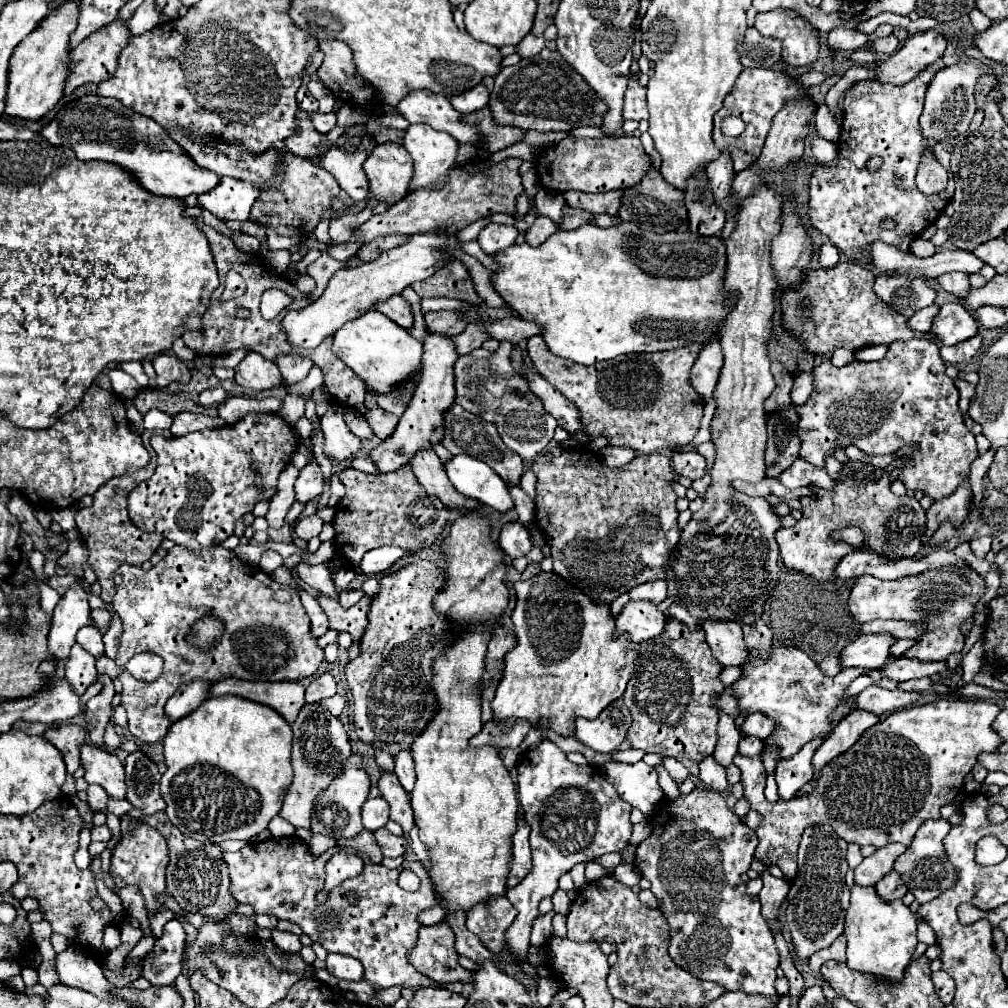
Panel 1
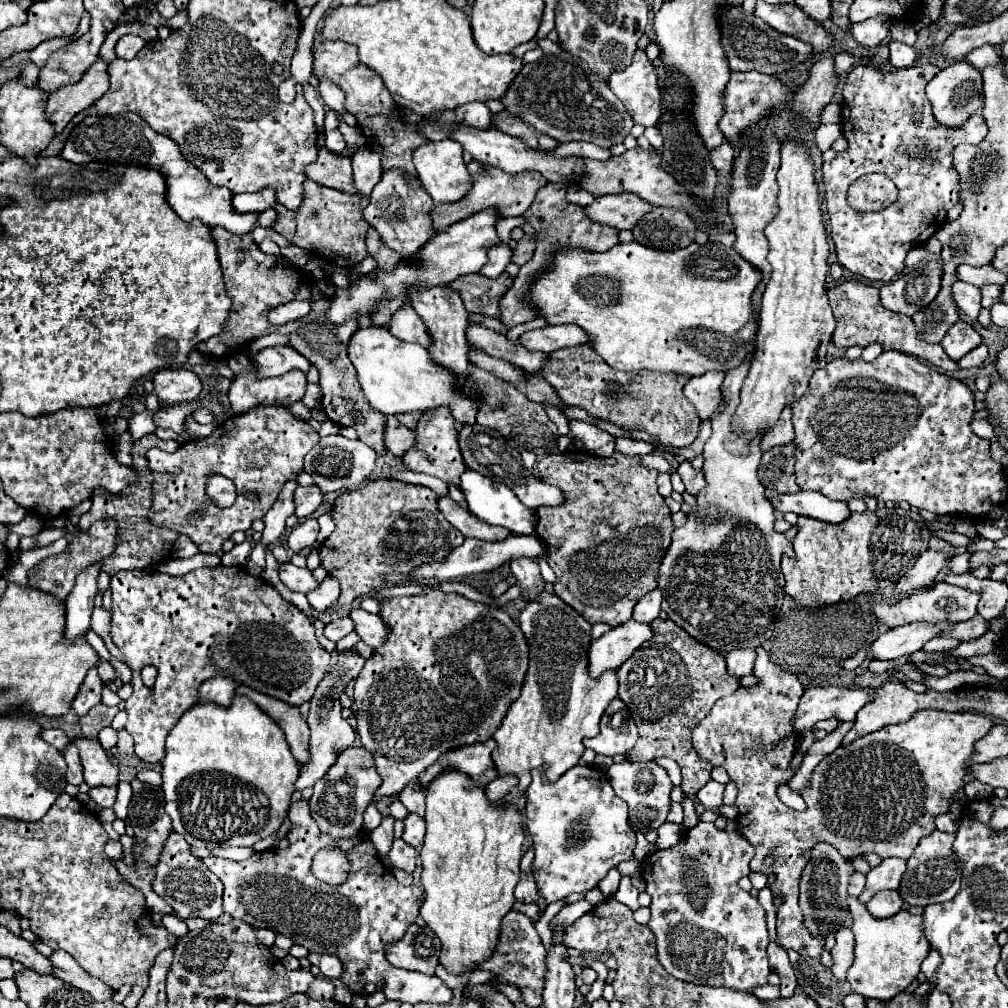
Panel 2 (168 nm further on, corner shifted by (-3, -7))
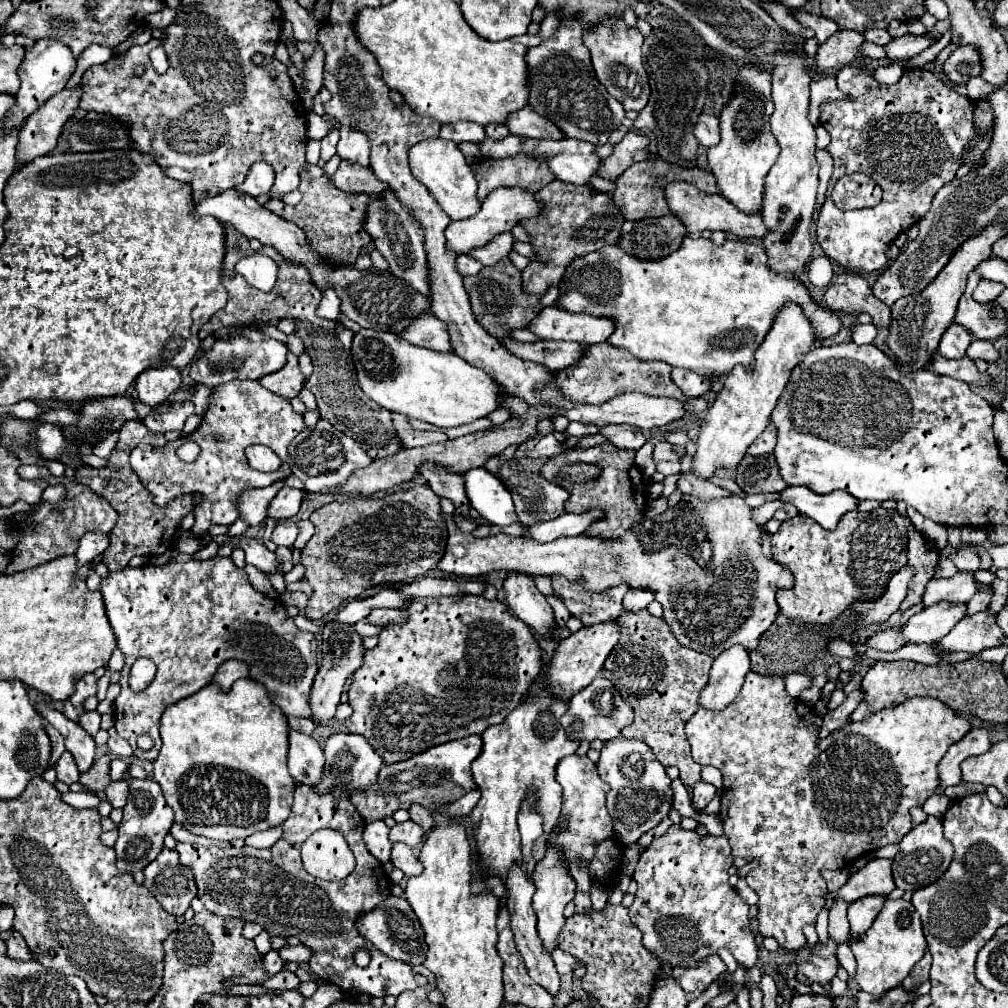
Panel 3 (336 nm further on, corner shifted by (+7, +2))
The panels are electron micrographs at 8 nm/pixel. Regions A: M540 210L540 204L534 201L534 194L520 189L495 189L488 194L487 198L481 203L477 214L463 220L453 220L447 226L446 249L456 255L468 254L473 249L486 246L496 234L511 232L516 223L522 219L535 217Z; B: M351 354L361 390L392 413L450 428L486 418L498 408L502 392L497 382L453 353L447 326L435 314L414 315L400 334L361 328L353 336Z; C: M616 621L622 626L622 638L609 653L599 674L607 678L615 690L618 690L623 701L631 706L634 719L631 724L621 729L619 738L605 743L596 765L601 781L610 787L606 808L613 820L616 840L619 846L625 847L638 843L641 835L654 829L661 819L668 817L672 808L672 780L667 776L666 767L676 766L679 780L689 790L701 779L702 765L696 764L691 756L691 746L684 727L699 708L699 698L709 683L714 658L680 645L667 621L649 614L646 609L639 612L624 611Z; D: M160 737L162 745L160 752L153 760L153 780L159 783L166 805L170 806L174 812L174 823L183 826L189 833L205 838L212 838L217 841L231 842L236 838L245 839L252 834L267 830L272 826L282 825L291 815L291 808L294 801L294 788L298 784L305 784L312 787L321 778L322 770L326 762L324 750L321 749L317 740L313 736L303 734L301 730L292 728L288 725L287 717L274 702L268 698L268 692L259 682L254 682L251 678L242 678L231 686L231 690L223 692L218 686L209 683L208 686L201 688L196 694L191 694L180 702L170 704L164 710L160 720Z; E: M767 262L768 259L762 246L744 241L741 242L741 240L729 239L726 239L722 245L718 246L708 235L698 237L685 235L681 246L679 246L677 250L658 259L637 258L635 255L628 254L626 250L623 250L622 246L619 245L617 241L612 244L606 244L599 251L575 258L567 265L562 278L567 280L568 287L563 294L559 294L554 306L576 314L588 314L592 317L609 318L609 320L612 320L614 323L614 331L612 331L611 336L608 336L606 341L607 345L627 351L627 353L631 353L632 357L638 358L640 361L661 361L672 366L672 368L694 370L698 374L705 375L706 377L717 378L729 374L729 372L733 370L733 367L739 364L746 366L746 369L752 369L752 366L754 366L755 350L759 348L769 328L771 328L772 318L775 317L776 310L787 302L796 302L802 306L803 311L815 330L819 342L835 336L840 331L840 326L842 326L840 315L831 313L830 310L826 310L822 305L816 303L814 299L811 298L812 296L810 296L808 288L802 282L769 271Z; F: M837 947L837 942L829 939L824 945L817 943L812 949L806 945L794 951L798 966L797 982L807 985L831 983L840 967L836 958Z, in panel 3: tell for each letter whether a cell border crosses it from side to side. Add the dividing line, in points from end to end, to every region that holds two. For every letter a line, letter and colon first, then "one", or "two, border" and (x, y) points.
A: one
B: two, border (400, 334), (404, 339), (416, 345), (439, 351), (452, 351)
C: two, border (620, 737), (639, 739), (665, 767)
D: two, border (289, 726), (287, 728), (287, 768), (290, 775), (298, 783)
E: one
F: one

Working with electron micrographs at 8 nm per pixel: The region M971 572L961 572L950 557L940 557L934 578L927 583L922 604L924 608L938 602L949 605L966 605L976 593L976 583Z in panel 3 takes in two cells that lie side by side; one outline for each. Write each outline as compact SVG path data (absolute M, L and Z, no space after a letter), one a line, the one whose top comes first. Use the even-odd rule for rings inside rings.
M941 556L938 561L937 567L935 568L934 577L935 579L951 577L954 574L957 574L957 571L958 570L950 557L945 558Z
M957 571L951 577L931 579L927 583L922 604L924 608L938 602L948 602L949 605L966 605L976 593L976 583L971 572Z

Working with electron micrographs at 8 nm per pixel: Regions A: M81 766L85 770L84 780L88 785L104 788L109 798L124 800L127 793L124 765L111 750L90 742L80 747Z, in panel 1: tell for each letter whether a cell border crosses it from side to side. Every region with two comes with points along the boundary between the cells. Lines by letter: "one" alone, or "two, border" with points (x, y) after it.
A: one

